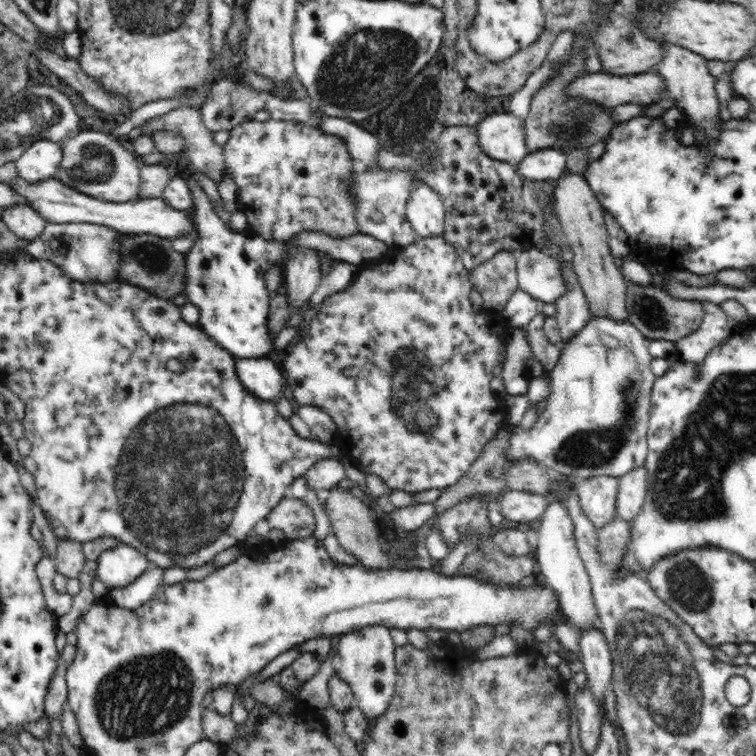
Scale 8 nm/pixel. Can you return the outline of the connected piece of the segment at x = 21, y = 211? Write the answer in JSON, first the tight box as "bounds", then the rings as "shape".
{"bounds":[1,203,48,241],"shape":[[[20,203],[3,207],[1,219],[16,236],[27,241],[38,239],[48,223],[32,207]]]}

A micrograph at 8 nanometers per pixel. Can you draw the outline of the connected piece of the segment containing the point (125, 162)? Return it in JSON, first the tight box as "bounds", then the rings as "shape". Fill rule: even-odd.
{"bounds":[57,131,142,202],"shape":[[[82,131],[68,136],[61,142],[61,146],[64,157],[61,166],[57,168],[57,178],[66,186],[106,202],[138,200],[142,165],[138,162],[138,156],[124,149],[122,140],[98,131]]]}

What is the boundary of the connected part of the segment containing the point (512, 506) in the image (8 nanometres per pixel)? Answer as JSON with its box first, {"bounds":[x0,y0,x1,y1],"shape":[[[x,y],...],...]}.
{"bounds":[498,488,548,525],"shape":[[[507,488],[502,491],[502,498],[498,505],[500,505],[501,514],[508,520],[535,525],[548,506],[548,498],[546,495]]]}

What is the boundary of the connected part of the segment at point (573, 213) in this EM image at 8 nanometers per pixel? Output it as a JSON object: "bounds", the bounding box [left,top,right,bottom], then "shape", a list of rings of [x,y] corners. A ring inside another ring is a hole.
{"bounds":[554,171,629,321],"shape":[[[565,171],[554,181],[554,211],[562,225],[564,241],[574,253],[572,264],[589,303],[591,317],[604,316],[625,321],[629,317],[625,304],[628,281],[615,266],[615,258],[610,253],[608,231],[598,197],[594,195],[583,175]]]}

